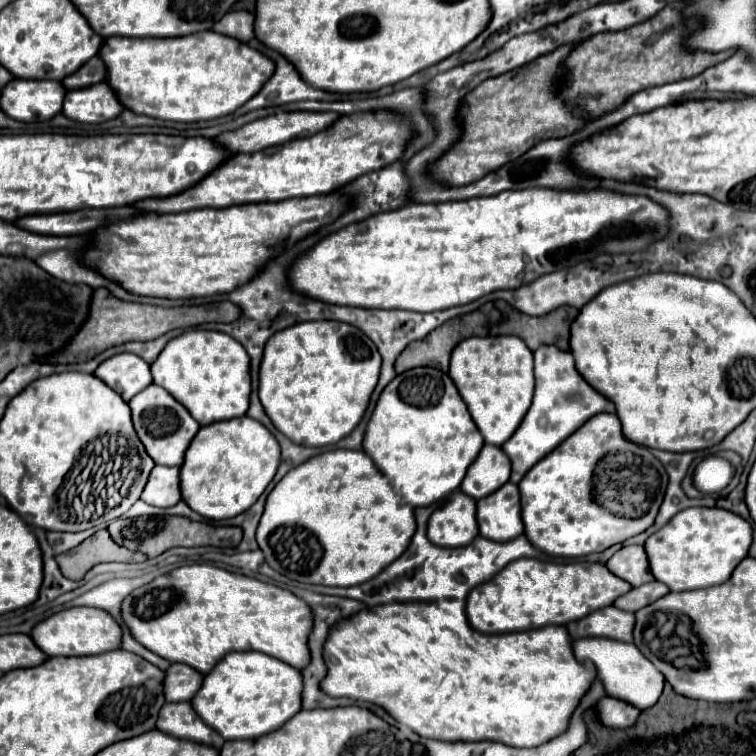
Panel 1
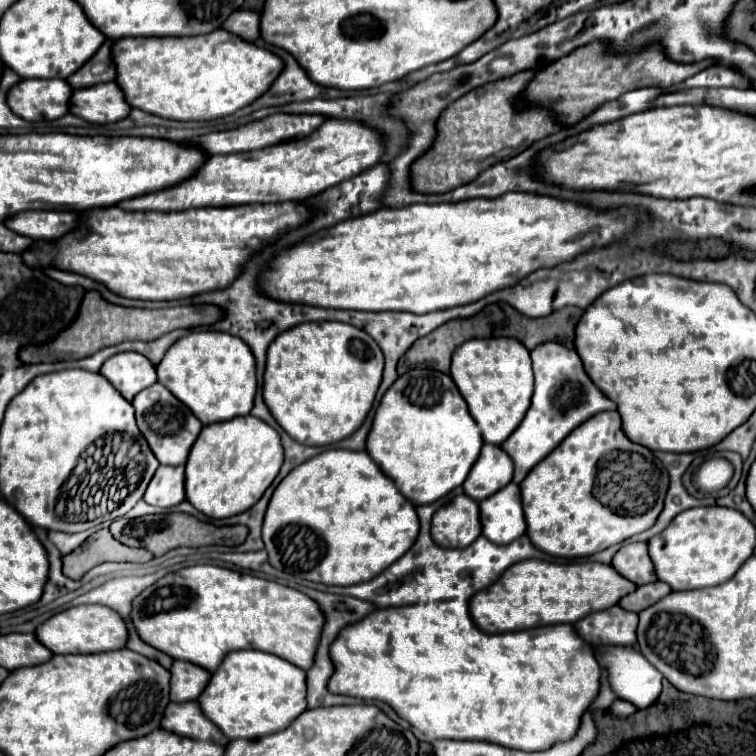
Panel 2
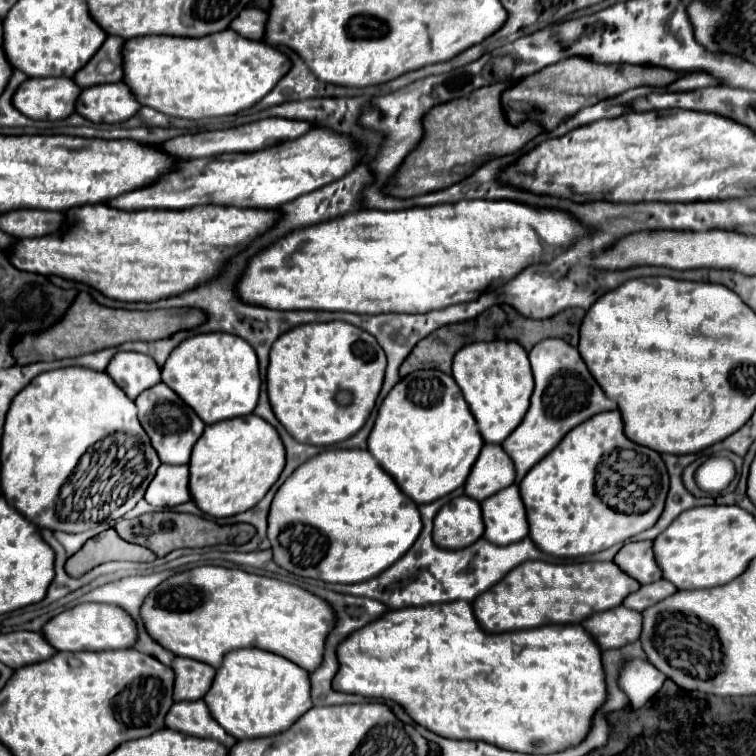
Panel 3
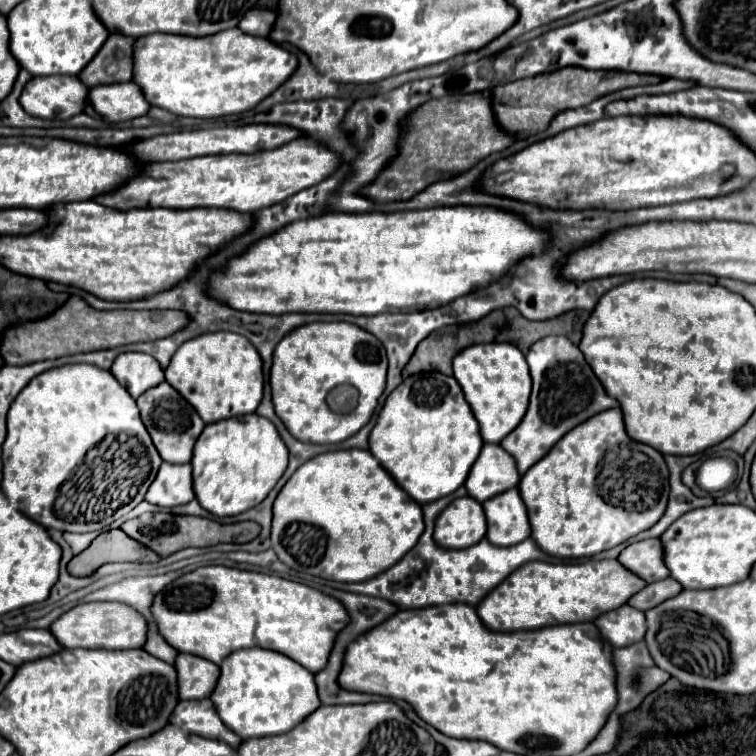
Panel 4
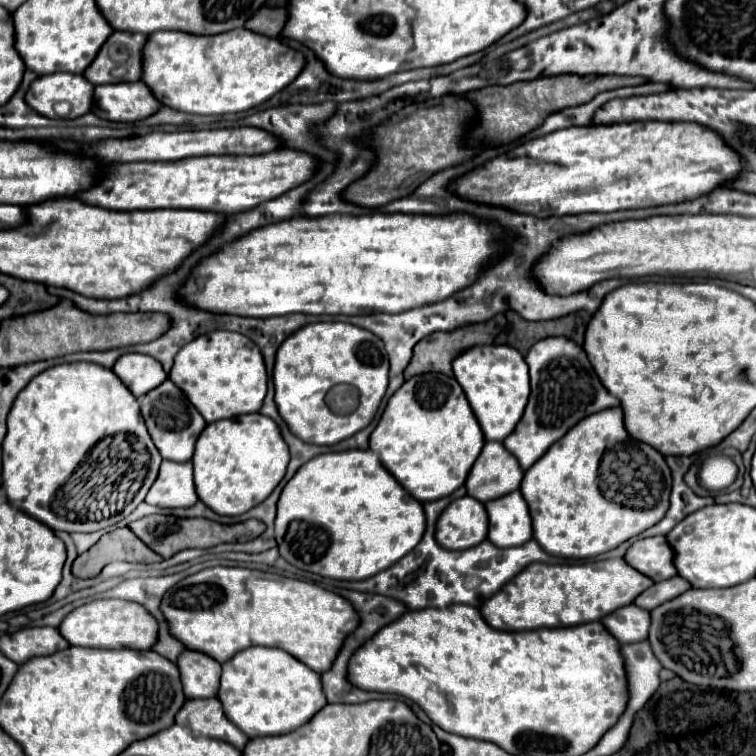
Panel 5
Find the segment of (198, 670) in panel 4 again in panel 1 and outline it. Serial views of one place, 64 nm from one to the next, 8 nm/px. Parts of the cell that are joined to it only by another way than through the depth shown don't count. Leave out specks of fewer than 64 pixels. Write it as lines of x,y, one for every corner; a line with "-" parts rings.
172,664
166,670
166,680
164,680
164,696
166,702
184,702
192,700
194,694
202,686
204,674
194,670
192,666
186,664

